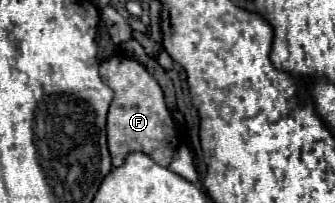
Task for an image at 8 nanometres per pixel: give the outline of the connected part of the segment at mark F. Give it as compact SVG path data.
M112 56L100 66L100 76L106 86L114 90L114 100L108 110L108 148L112 156L112 166L122 166L128 154L144 152L160 166L172 162L172 154L178 148L178 134L174 120L166 108L160 84L148 74L148 70L130 56Z

